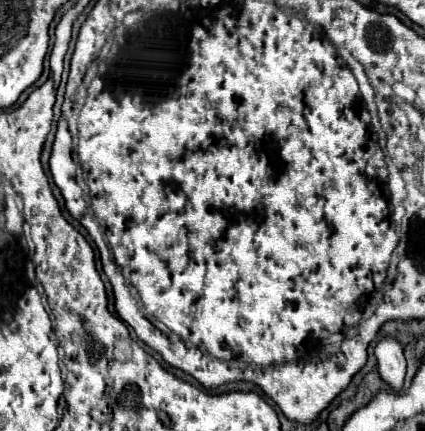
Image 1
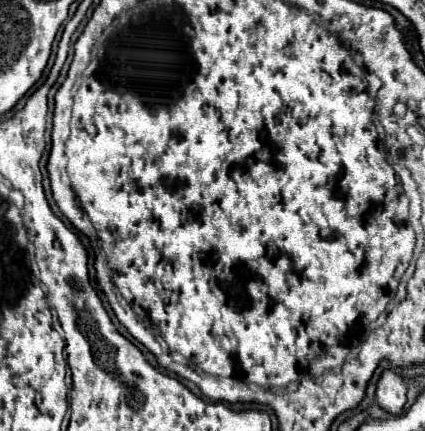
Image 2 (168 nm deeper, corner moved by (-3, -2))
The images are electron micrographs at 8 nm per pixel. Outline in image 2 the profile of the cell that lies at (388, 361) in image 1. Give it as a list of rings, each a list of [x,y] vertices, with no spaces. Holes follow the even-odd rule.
[[[383,370],[379,382],[377,382],[377,402],[391,414],[399,414],[405,406],[405,394],[407,386],[405,380],[393,372],[393,370]]]

